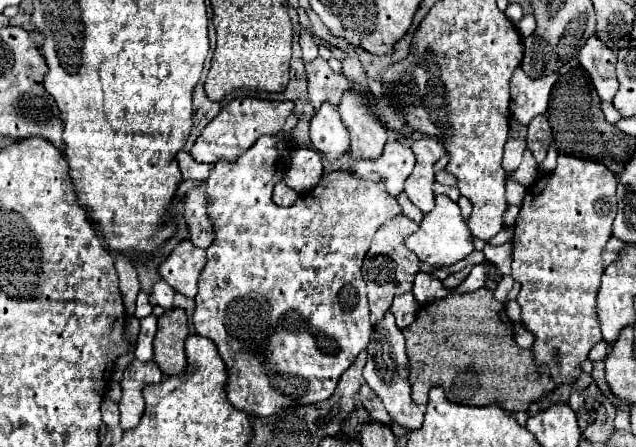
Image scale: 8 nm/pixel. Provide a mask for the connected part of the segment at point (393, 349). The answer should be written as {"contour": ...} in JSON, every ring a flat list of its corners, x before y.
{"contour":[[391,311,385,313,383,321,375,323,371,341,367,345,367,363,363,367,363,379,367,385,381,397,385,409,389,411,391,419,405,429,419,429,423,423,423,407,415,405,411,401,411,389,409,389,409,361,405,355,405,337,401,329,395,325,395,317]]}

